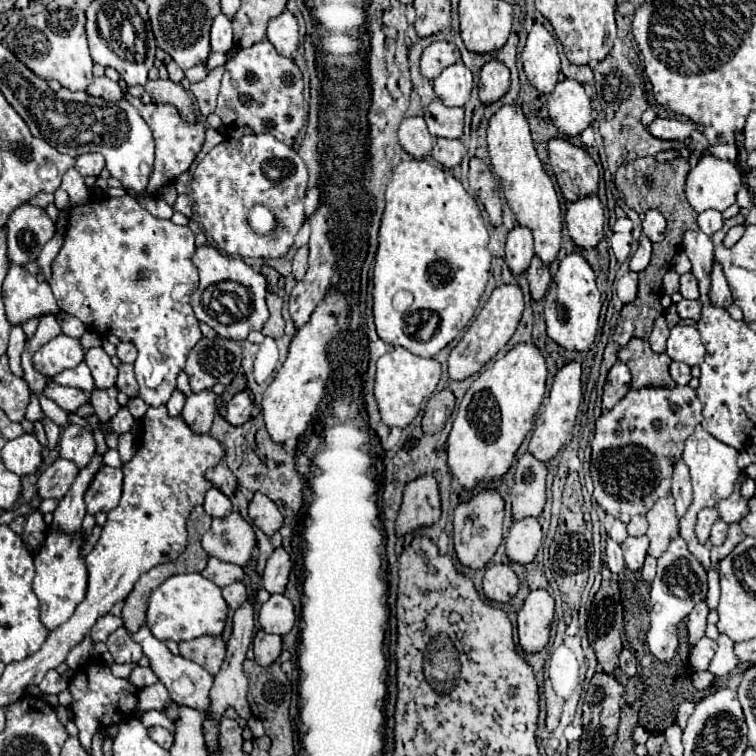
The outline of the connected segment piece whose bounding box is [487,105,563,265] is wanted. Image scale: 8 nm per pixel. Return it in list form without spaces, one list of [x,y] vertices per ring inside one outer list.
[[[505,105],[491,117],[489,129],[487,129],[487,145],[489,145],[493,171],[501,181],[503,195],[511,205],[515,219],[519,221],[521,227],[531,229],[535,237],[535,255],[545,265],[551,265],[557,259],[557,253],[561,249],[563,217],[561,217],[559,197],[555,193],[553,181],[545,173],[543,163],[537,157],[537,151],[533,147],[531,133],[529,133],[529,123],[521,107]]]

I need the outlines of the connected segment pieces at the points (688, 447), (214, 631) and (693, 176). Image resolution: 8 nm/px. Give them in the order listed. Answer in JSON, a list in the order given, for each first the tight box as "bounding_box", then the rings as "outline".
[{"bounding_box":[679,425,739,567],"outline":[[[701,425],[695,429],[695,433],[685,441],[685,451],[683,451],[683,459],[687,463],[687,467],[691,469],[691,485],[693,485],[693,503],[689,505],[687,513],[679,519],[679,529],[681,529],[681,537],[687,541],[689,551],[705,565],[709,567],[709,547],[701,545],[695,537],[695,523],[697,523],[697,513],[705,507],[715,507],[721,499],[729,497],[735,489],[735,481],[739,475],[739,467],[737,467],[737,455],[739,451],[721,443],[719,439],[711,437]]]},{"bounding_box":[147,573,227,641],"outline":[[[199,573],[189,575],[173,575],[161,587],[157,587],[149,597],[147,609],[147,625],[153,635],[161,641],[189,641],[195,637],[219,637],[225,629],[227,619],[227,603],[221,595],[221,587],[213,581],[205,579]]]},{"bounding_box":[685,153,741,213],"outline":[[[705,153],[687,173],[685,195],[697,213],[705,209],[725,211],[735,203],[735,193],[741,183],[741,173],[735,163]]]}]

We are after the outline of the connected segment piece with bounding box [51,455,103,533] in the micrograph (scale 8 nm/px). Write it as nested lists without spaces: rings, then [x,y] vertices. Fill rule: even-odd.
[[[95,455],[93,461],[79,471],[77,479],[73,481],[69,493],[63,497],[63,501],[59,501],[57,509],[53,511],[53,525],[51,529],[61,531],[61,533],[77,533],[81,529],[81,521],[85,517],[85,489],[89,485],[89,481],[93,479],[93,473],[97,473],[97,469],[103,465],[103,457]]]

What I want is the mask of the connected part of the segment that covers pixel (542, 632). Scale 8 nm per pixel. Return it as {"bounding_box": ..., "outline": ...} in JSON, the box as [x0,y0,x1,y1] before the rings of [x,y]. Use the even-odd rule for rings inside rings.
{"bounding_box":[517,591,553,653],"outline":[[[531,591],[525,599],[523,609],[519,611],[517,629],[519,629],[519,645],[523,653],[539,653],[547,647],[553,623],[553,597],[543,591]]]}

